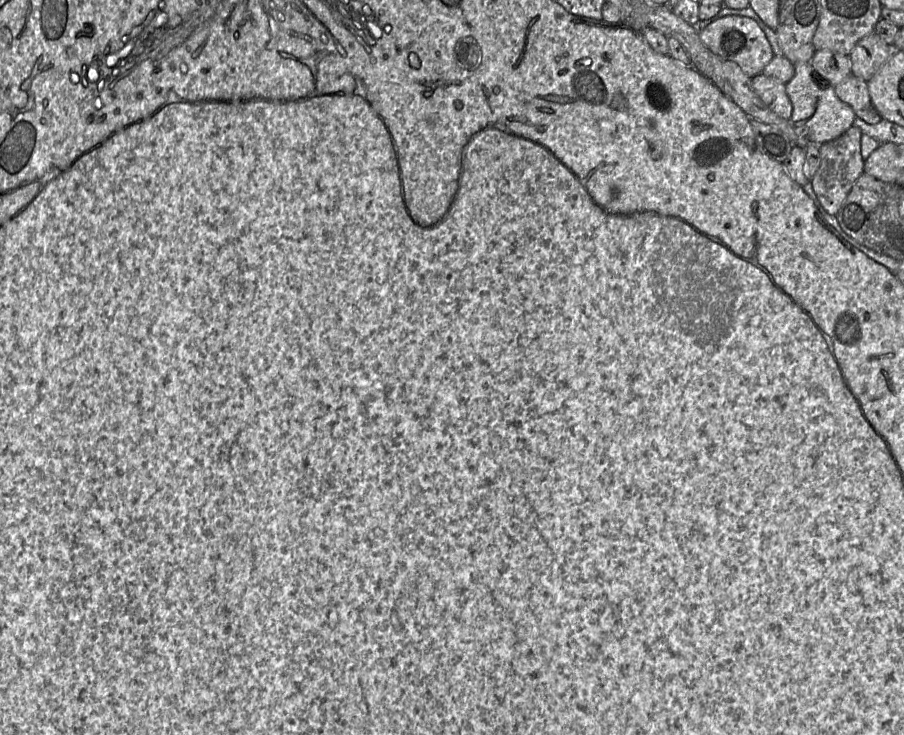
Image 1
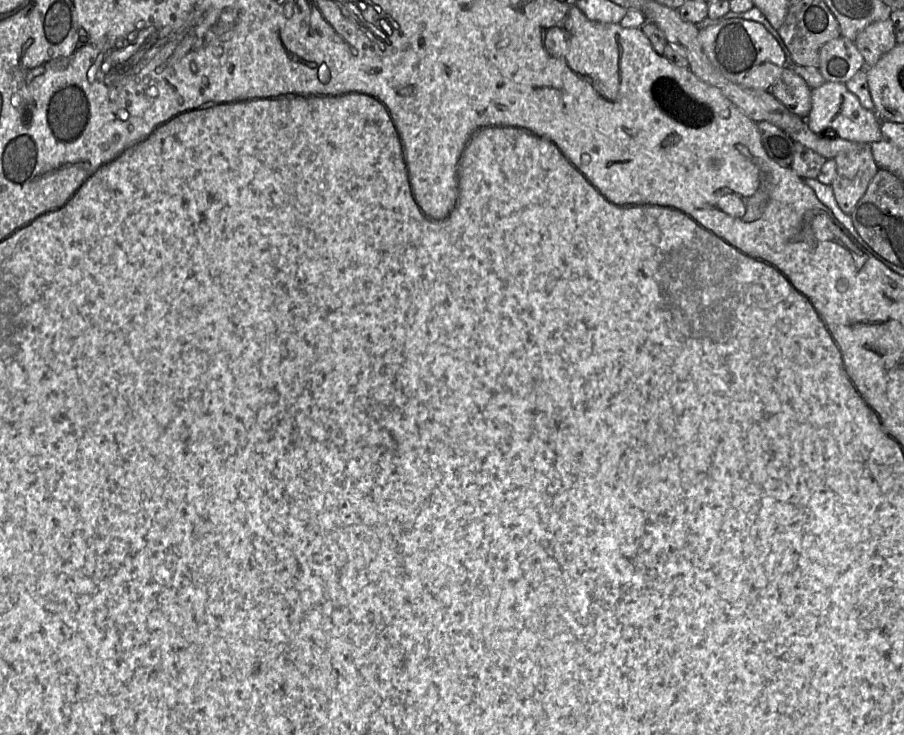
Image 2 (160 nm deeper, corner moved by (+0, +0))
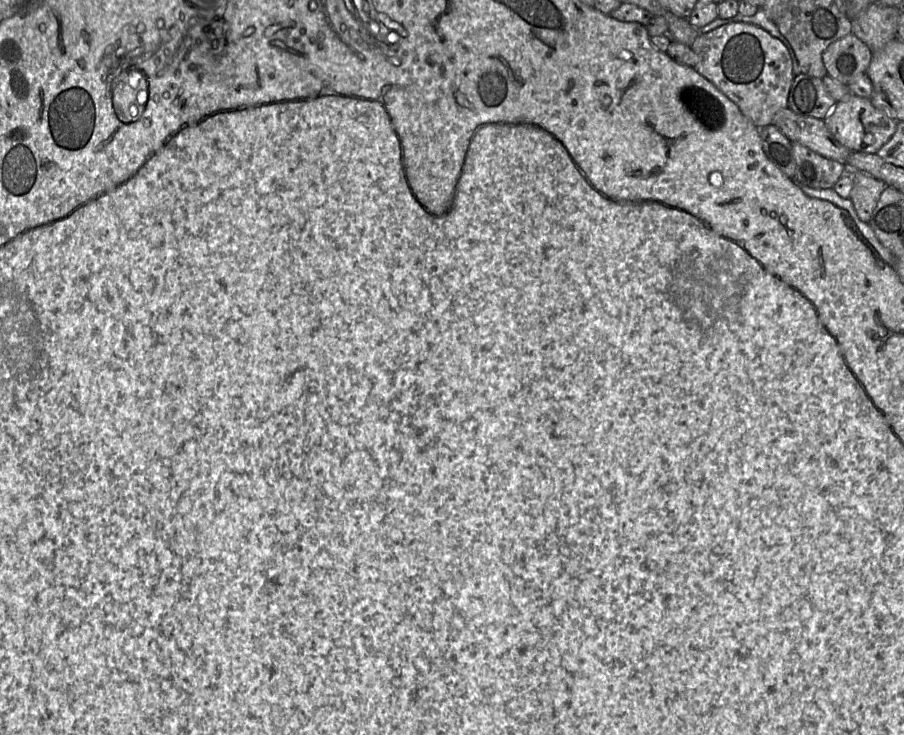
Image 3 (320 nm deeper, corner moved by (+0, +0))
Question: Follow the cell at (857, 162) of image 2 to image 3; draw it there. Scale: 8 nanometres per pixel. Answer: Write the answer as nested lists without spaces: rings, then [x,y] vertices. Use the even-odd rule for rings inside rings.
[[[852,170],[851,175],[854,185],[849,198],[859,218],[869,222],[887,184],[866,172]]]

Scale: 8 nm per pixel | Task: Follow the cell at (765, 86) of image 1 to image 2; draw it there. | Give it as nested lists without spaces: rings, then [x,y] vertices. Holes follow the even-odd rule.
[[[786,67],[769,91],[797,116],[806,119],[811,110],[812,89],[792,69]]]

